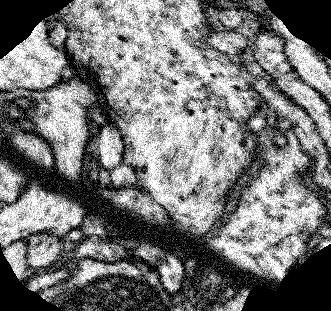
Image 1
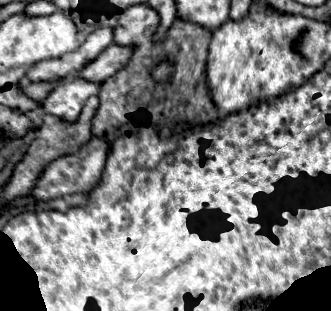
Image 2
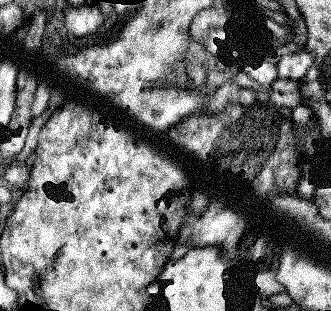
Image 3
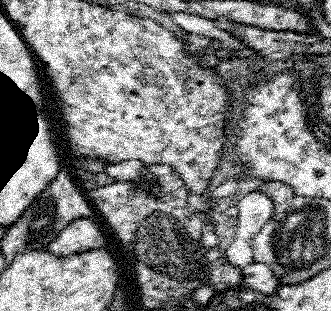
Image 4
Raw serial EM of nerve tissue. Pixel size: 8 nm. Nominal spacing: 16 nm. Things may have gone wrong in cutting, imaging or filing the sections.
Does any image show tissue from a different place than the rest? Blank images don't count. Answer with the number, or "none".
2

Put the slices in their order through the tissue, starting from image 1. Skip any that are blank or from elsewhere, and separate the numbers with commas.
1, 3, 4

